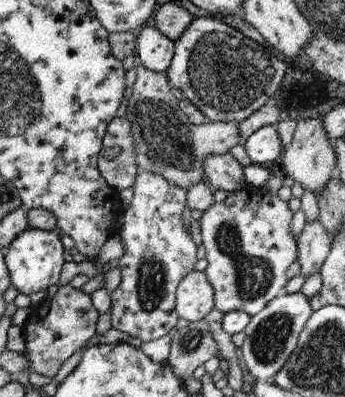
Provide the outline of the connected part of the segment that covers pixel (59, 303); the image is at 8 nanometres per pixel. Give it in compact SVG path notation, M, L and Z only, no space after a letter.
M69 283L59 284L50 300L37 306L36 314L31 314L32 321L21 332L26 346L23 355L30 362L30 372L48 378L56 375L62 362L94 336L98 315L89 294L70 287Z

